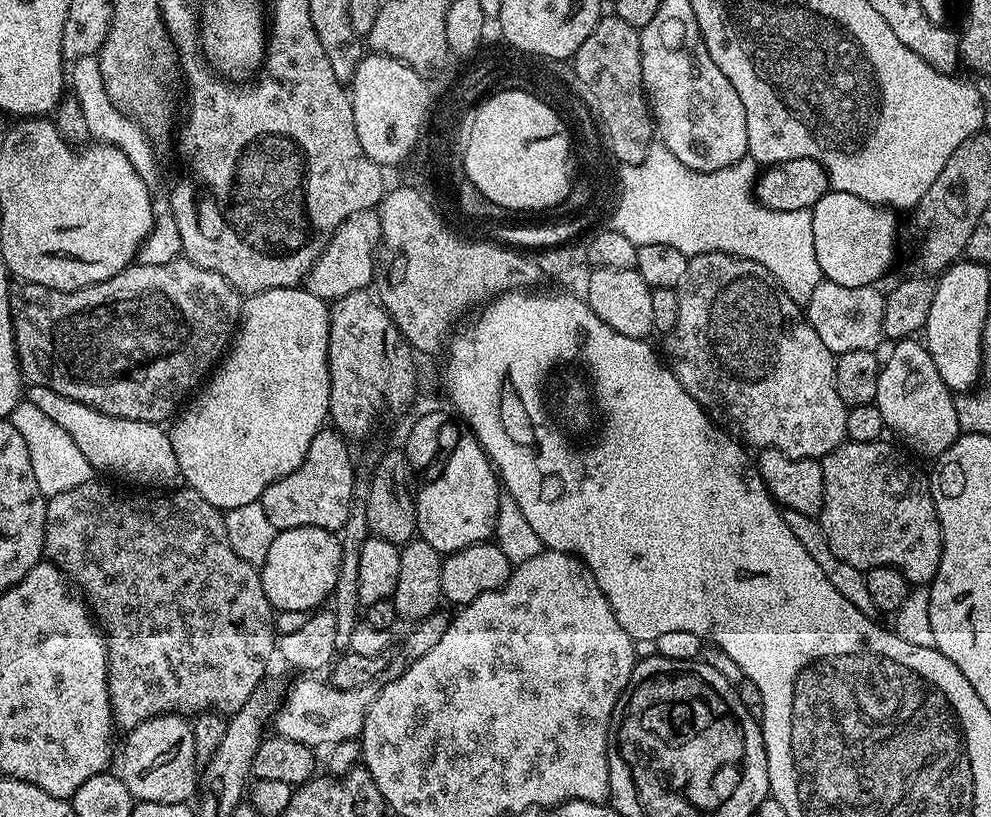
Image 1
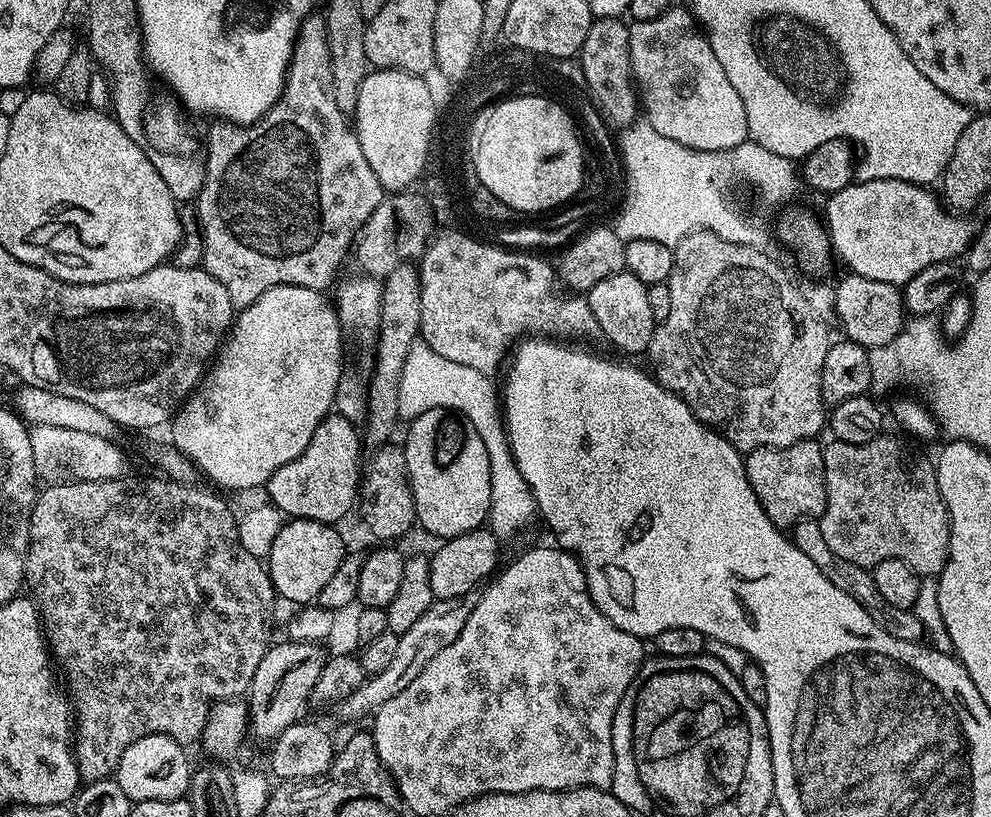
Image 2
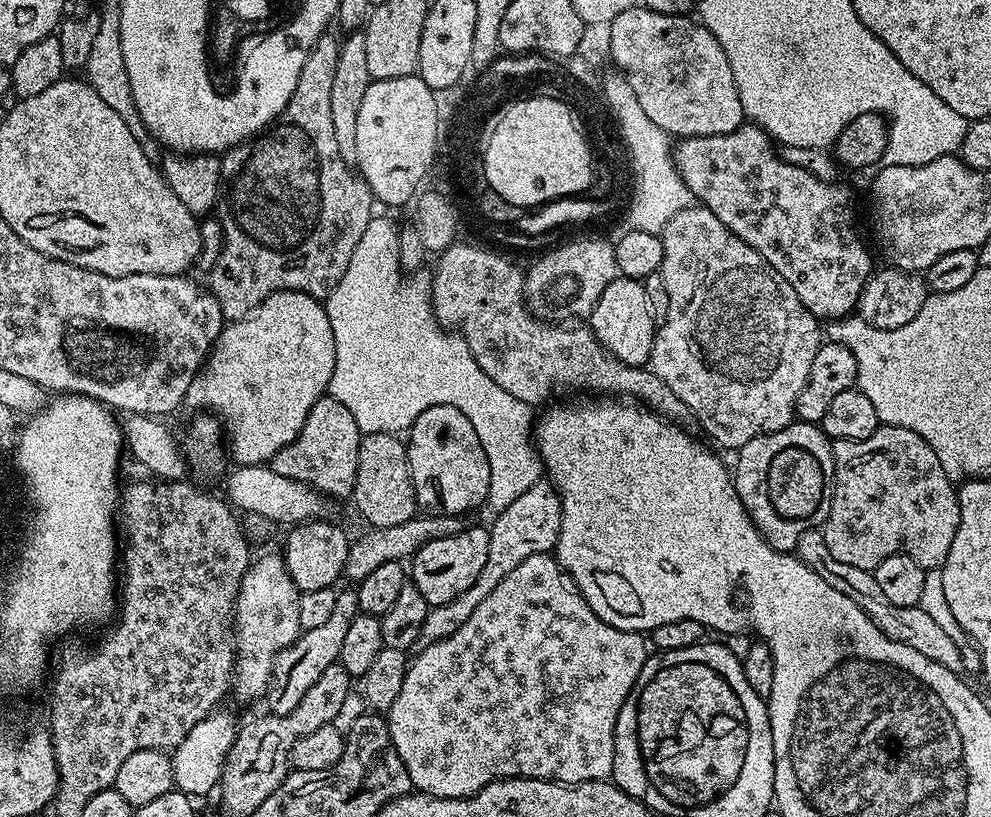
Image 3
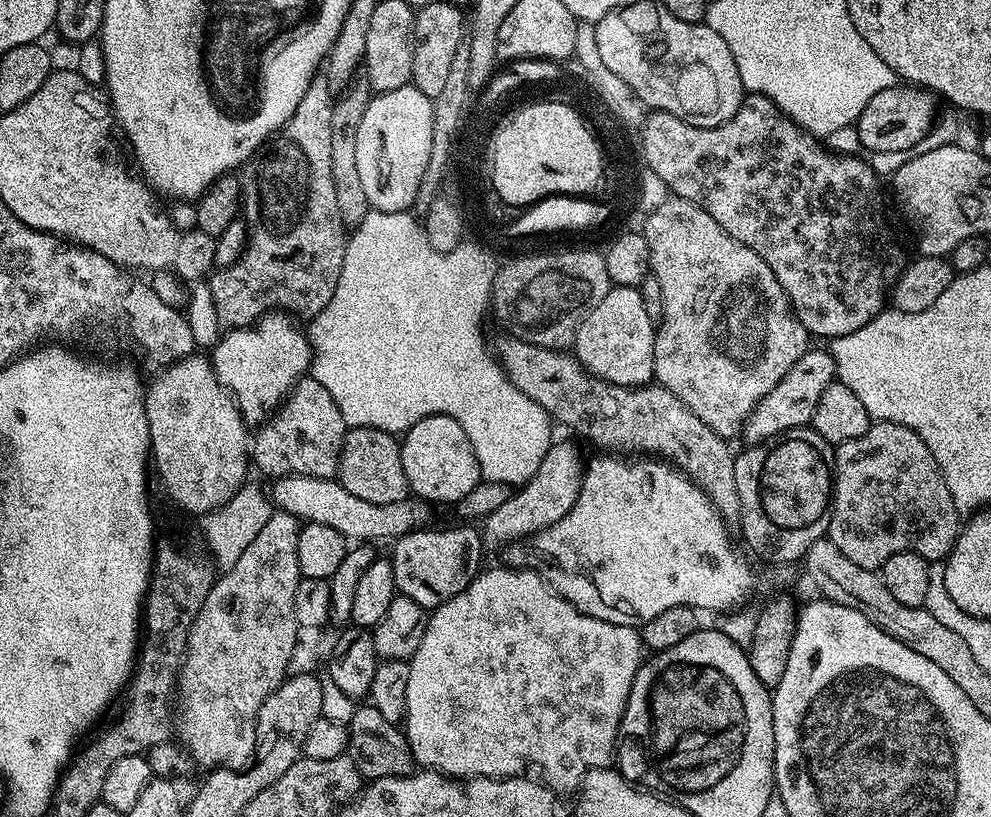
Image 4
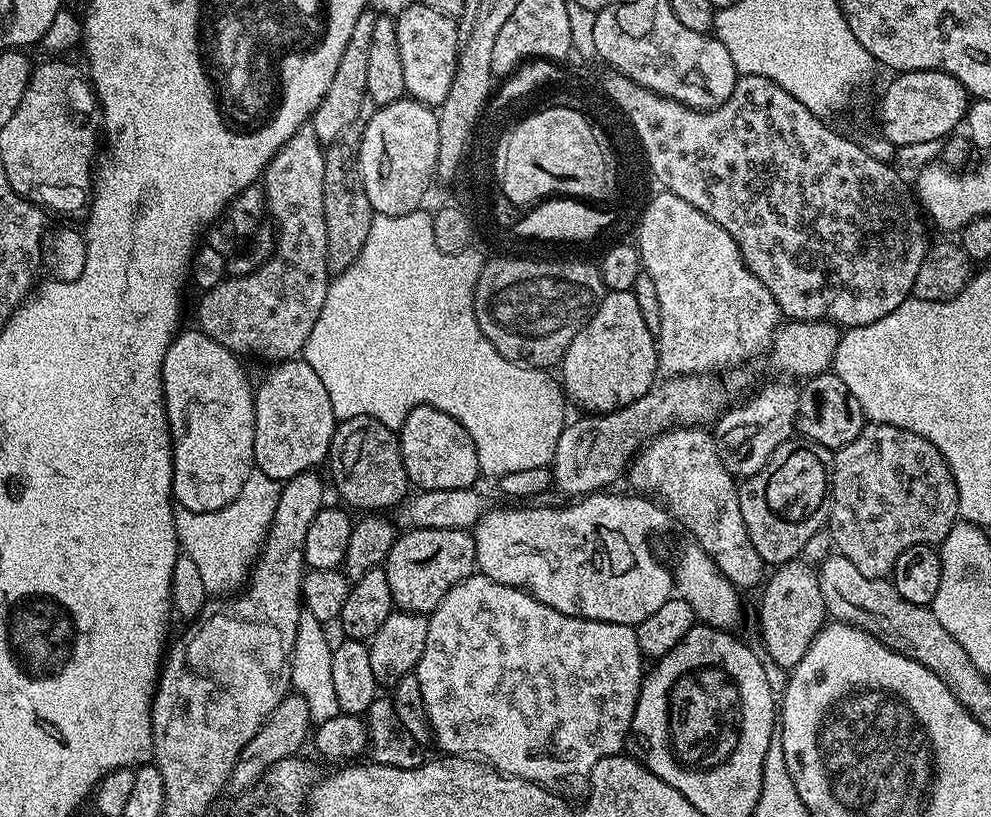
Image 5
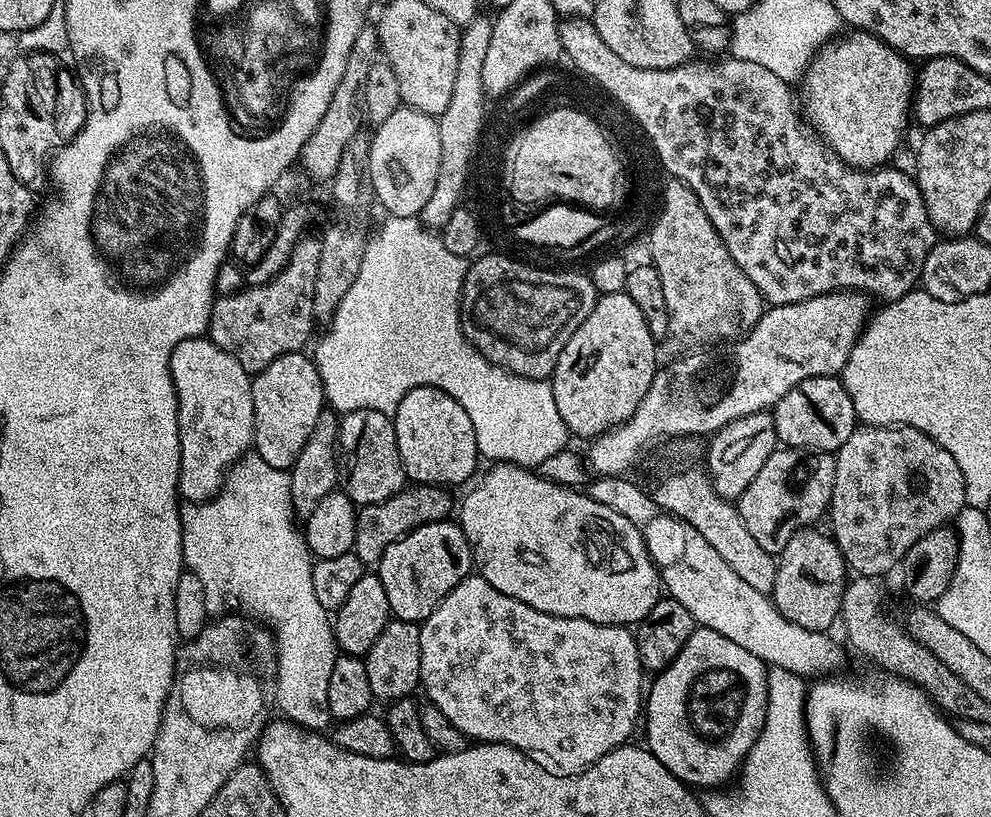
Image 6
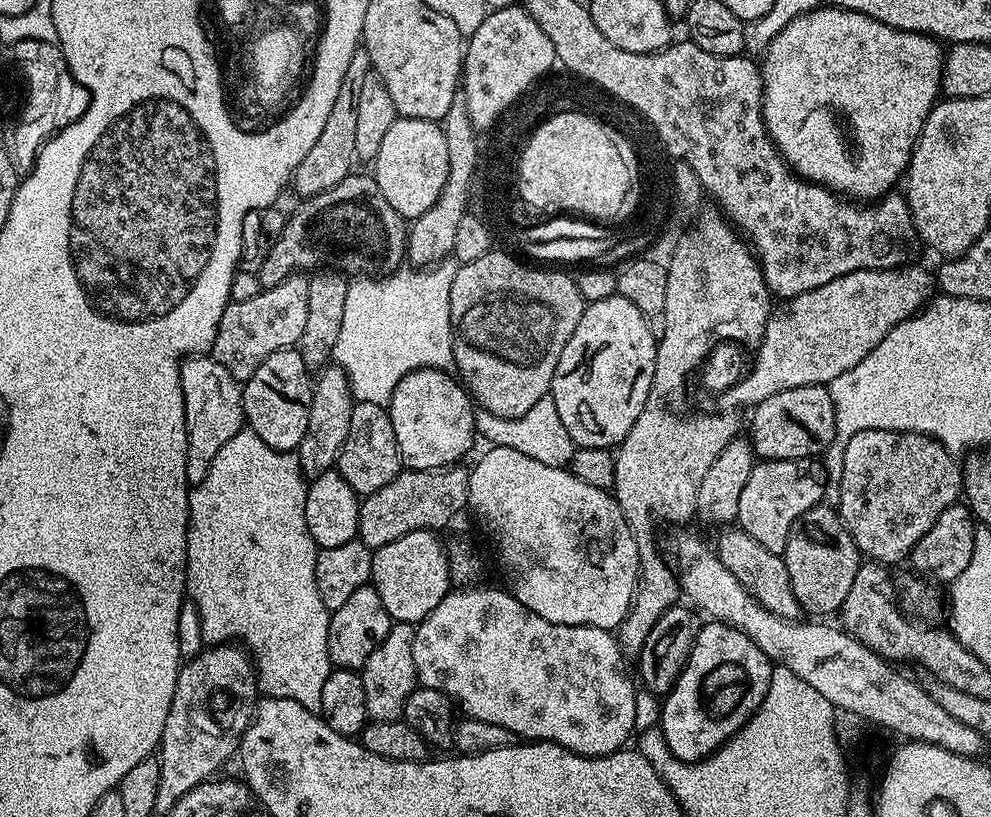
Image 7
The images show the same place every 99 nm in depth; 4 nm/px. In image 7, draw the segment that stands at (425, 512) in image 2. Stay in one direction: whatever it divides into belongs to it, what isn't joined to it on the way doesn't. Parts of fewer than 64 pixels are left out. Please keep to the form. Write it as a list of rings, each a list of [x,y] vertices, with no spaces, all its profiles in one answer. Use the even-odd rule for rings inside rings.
[[[443,368],[408,372],[398,382],[387,409],[398,442],[400,463],[413,472],[446,468],[463,461],[460,459],[471,450],[472,439],[478,436],[473,397],[451,371]]]

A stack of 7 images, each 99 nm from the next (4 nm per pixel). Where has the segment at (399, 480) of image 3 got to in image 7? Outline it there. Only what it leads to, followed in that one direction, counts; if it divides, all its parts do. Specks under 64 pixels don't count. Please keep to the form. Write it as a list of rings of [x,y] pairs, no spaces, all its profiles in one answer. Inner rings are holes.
[[[356,402],[350,414],[350,430],[346,430],[346,442],[340,447],[338,471],[361,497],[374,490],[382,490],[402,470],[398,442],[394,438],[394,426],[387,407],[374,402]]]

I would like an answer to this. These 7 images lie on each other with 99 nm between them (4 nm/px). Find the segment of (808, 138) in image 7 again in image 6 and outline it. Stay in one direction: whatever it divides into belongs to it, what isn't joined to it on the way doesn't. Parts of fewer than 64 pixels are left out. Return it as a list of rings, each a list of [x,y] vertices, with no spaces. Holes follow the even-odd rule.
[[[852,30],[849,36],[833,38],[816,53],[802,78],[802,115],[824,143],[852,168],[871,170],[887,165],[896,152],[904,127],[910,124],[910,105],[914,91],[914,68],[900,53],[869,32]]]

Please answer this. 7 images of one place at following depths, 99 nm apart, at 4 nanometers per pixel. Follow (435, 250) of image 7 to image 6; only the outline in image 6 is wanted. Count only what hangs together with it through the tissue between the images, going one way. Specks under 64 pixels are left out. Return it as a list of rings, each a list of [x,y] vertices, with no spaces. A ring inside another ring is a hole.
[[[477,14],[469,24],[463,25],[458,46],[458,70],[454,73],[454,91],[450,94],[450,106],[440,117],[438,138],[442,142],[442,162],[438,166],[438,182],[434,182],[434,191],[422,206],[418,217],[421,224],[429,230],[443,230],[450,225],[450,214],[454,214],[464,198],[463,186],[466,172],[471,166],[470,154],[477,141],[477,129],[480,129],[480,72],[485,65],[486,53],[490,47],[492,20]]]

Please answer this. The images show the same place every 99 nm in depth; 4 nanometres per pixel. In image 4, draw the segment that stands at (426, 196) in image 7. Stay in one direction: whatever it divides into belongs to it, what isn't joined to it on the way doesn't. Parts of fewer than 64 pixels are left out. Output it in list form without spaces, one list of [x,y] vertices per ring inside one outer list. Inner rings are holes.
[[[412,84],[373,95],[372,101],[366,106],[366,114],[362,114],[362,122],[358,126],[358,150],[354,153],[354,159],[358,162],[362,190],[366,190],[366,198],[375,211],[409,211],[416,195],[422,192],[427,163],[433,153],[432,112],[433,97],[422,94],[422,90]]]

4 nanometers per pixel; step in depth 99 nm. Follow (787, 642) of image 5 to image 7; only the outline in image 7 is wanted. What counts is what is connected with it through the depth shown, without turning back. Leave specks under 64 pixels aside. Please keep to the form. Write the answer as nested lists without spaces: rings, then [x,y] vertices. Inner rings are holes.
[[[821,502],[806,510],[794,522],[790,530],[790,538],[783,552],[784,565],[790,574],[790,586],[794,590],[794,598],[798,598],[801,609],[812,618],[828,618],[826,616],[839,613],[842,602],[846,602],[846,594],[850,594],[850,586],[854,586],[854,578],[858,574],[862,557],[854,538],[848,533],[848,527],[842,522],[839,511],[827,502]]]

